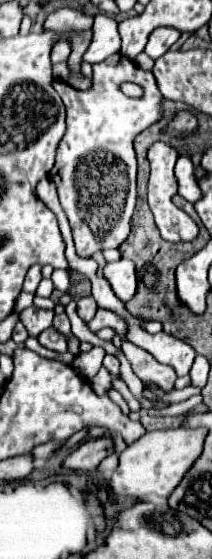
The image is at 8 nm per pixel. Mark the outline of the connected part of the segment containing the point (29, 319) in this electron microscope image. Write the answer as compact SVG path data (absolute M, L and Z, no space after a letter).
M35 306L23 310L19 316L21 316L21 322L25 324L29 336L39 336L53 322L53 310L43 310L43 308L35 308Z

